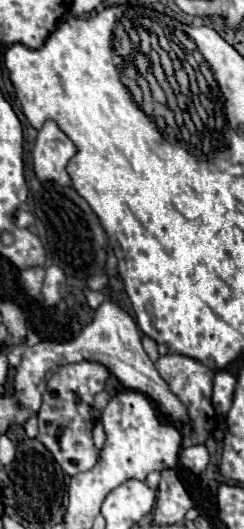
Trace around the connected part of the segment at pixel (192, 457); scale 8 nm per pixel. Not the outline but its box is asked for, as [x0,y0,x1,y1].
[180,444,208,472]

